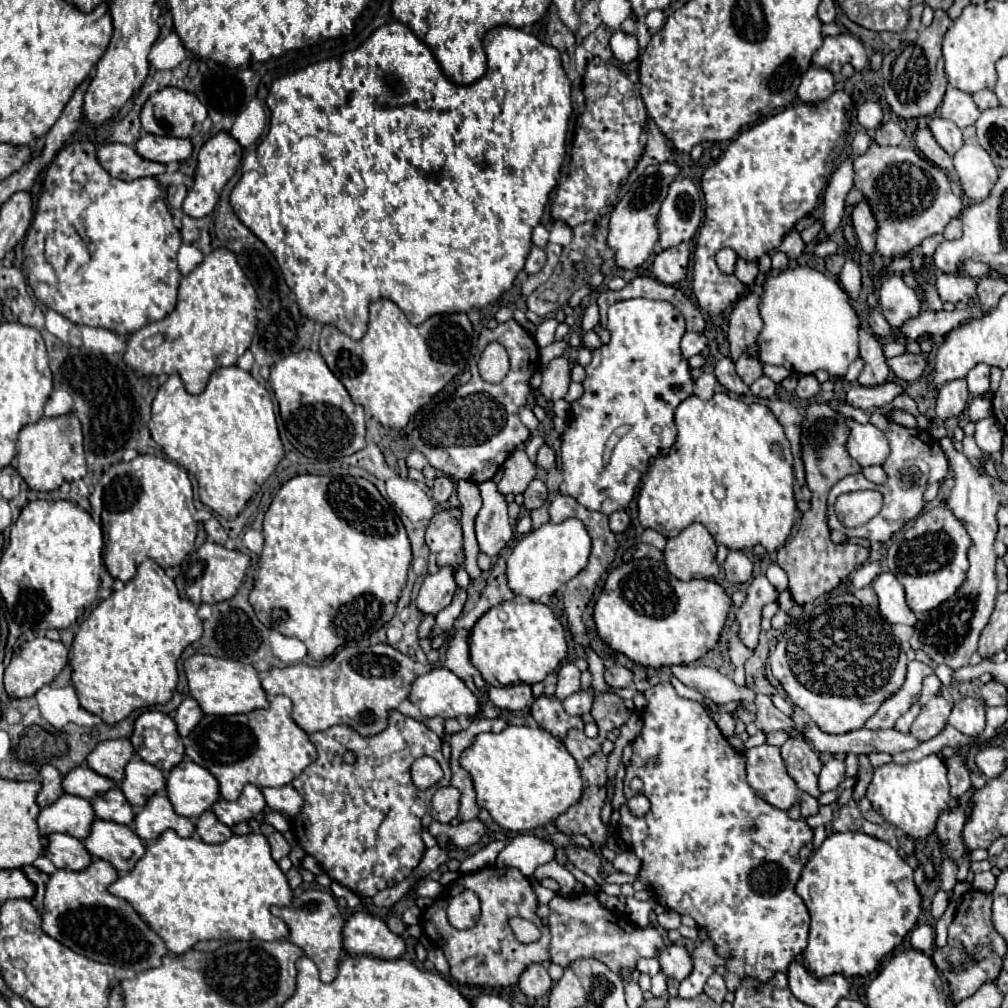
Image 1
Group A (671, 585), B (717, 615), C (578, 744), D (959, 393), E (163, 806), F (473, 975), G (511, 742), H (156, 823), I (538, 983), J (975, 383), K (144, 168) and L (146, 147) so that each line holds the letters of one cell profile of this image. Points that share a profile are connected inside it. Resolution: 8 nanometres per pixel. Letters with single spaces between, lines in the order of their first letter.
A B
C
D
E H
F
G
I
J
K
L

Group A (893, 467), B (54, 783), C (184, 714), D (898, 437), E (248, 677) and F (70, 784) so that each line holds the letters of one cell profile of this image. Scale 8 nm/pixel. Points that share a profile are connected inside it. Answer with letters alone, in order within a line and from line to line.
A D
B
C
E
F

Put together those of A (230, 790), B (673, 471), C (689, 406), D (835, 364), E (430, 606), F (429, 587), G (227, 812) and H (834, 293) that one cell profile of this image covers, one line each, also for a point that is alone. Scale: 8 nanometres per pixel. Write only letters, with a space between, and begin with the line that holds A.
A
B C
D H
E F
G

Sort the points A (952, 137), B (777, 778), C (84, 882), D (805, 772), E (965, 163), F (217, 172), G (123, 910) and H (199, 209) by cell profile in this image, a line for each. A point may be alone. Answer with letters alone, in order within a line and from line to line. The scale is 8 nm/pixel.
A
B
C G
D
E
F H

